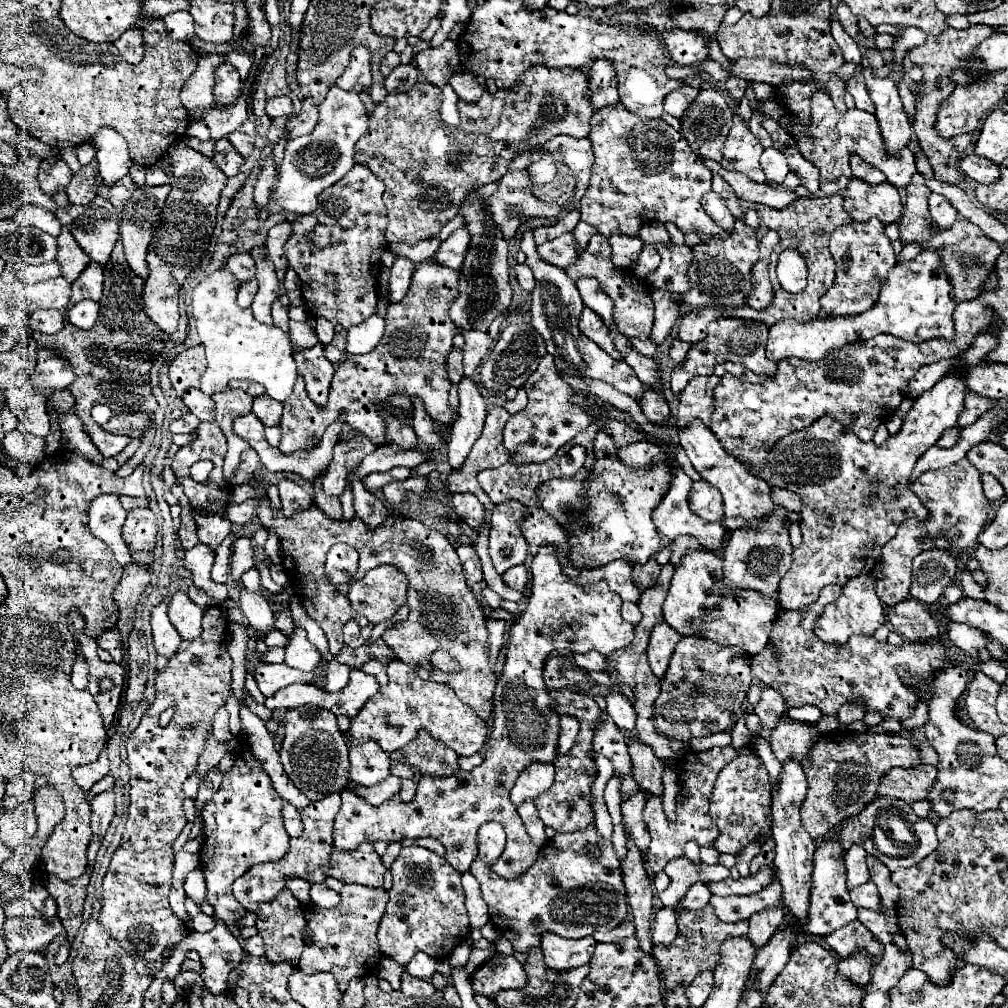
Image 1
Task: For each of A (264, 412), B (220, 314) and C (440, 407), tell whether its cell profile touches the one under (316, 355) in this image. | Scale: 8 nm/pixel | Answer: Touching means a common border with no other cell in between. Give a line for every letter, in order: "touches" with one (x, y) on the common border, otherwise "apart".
A: apart
B: touches (295, 363)
C: touches (310, 397)

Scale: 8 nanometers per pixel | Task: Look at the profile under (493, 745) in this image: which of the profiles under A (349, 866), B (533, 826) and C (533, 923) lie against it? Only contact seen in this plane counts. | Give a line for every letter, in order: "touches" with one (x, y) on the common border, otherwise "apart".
A: touches (353, 848)
B: touches (525, 829)
C: touches (514, 877)

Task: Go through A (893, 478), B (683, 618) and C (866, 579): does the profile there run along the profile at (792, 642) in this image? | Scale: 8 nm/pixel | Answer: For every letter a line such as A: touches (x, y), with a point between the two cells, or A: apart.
A: touches (815, 600)
B: touches (769, 634)
C: touches (829, 642)

